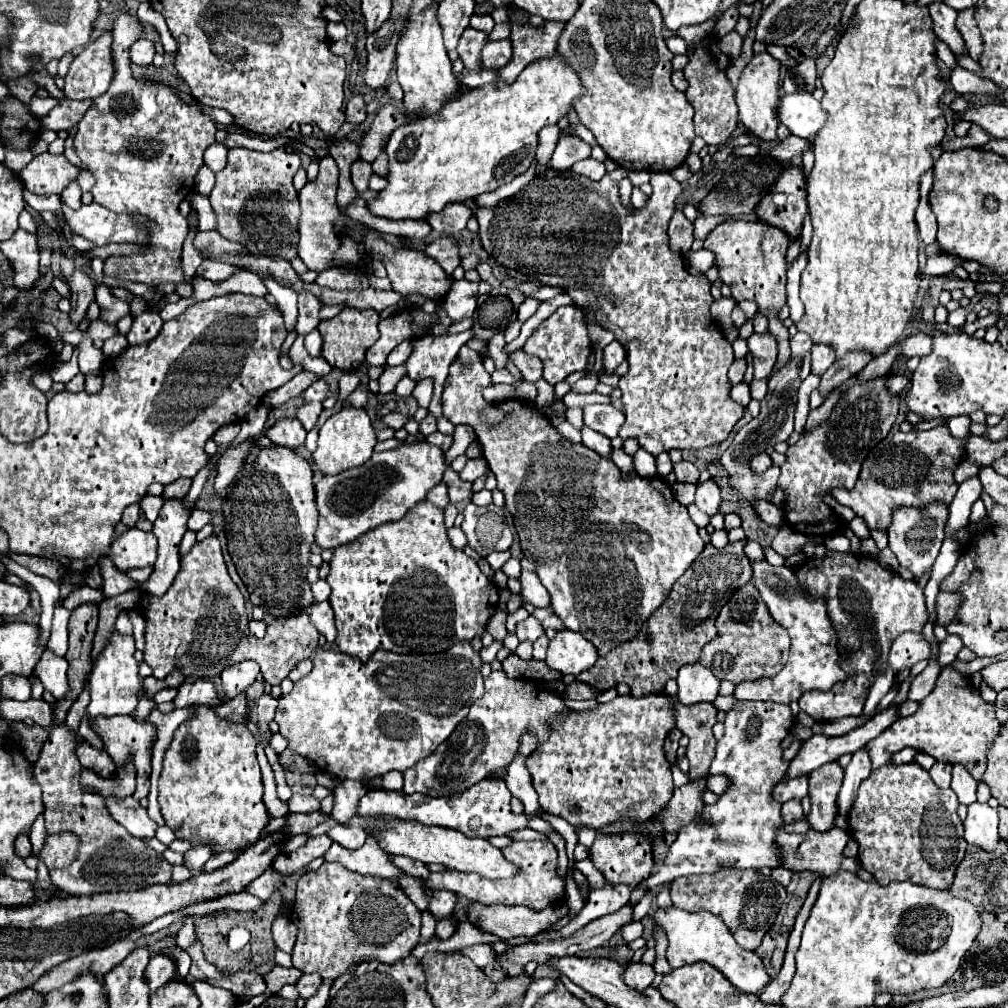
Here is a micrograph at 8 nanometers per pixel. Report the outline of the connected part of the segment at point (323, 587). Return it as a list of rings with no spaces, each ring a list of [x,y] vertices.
[[[317,580],[315,584],[311,584],[311,592],[313,592],[313,604],[325,602],[325,600],[327,600],[327,596],[331,594],[329,584],[327,584],[325,580]]]

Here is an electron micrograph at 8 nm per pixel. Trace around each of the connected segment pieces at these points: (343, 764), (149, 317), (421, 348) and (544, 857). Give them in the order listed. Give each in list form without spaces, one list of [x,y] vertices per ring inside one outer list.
[[[457,642],[453,644],[449,650],[439,652],[439,654],[393,654],[393,652],[385,652],[385,650],[377,650],[369,656],[367,662],[359,662],[357,658],[343,654],[343,652],[331,652],[331,650],[321,650],[315,654],[313,658],[313,670],[309,672],[307,678],[295,682],[291,694],[281,696],[279,698],[279,706],[275,712],[275,722],[279,724],[279,732],[289,740],[289,750],[305,756],[307,760],[311,760],[321,772],[331,774],[339,780],[373,780],[375,776],[383,776],[391,770],[405,770],[411,768],[411,764],[415,764],[417,760],[427,758],[441,742],[445,742],[451,732],[457,728],[457,724],[467,716],[471,704],[483,696],[483,676],[481,676],[481,656],[479,652],[473,650],[473,646],[469,642]]]
[[[145,310],[143,314],[133,318],[133,326],[127,334],[127,340],[129,344],[145,344],[147,340],[157,336],[161,326],[163,326],[163,320],[159,316],[159,310]]]
[[[473,330],[459,332],[459,334],[443,334],[443,336],[431,336],[431,334],[427,334],[427,336],[415,340],[413,354],[411,354],[411,358],[407,360],[407,364],[405,364],[407,376],[409,376],[411,380],[415,380],[415,382],[419,382],[419,380],[423,380],[423,378],[433,378],[433,380],[435,380],[435,392],[433,392],[433,400],[431,400],[429,410],[431,410],[431,412],[435,414],[435,418],[437,418],[439,432],[449,434],[449,436],[453,436],[455,426],[453,426],[451,422],[447,422],[447,420],[443,418],[443,414],[441,414],[441,392],[443,392],[445,378],[447,378],[447,374],[449,374],[449,364],[455,360],[459,348],[461,348],[463,344],[467,344],[471,338],[473,338]]]
[[[535,840],[535,842],[513,842],[507,848],[501,848],[505,860],[515,864],[519,872],[507,880],[489,880],[479,874],[463,874],[457,870],[443,870],[435,872],[427,878],[427,886],[431,890],[449,890],[457,896],[469,898],[471,902],[481,904],[507,904],[507,906],[527,906],[535,912],[545,910],[547,906],[565,902],[565,880],[557,874],[557,848],[549,840]]]

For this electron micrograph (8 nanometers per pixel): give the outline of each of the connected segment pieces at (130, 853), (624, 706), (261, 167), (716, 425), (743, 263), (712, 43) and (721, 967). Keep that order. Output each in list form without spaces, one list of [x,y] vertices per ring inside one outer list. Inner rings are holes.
[[[65,724],[51,728],[51,736],[43,746],[39,760],[35,762],[35,778],[43,788],[45,804],[45,830],[47,834],[71,832],[77,834],[81,844],[75,860],[63,868],[49,868],[51,880],[67,894],[99,894],[99,892],[121,892],[121,890],[141,890],[151,884],[171,882],[171,864],[147,846],[145,840],[131,836],[123,826],[119,826],[107,812],[105,800],[83,792],[79,788],[79,760],[75,756],[75,744],[83,740],[79,734],[71,734]]]
[[[701,664],[683,666],[677,676],[677,686],[677,696],[617,696],[615,700],[599,704],[591,710],[573,710],[567,716],[551,716],[547,720],[549,736],[539,746],[539,750],[535,750],[525,760],[525,766],[531,772],[533,788],[541,798],[541,808],[553,816],[565,818],[571,826],[587,826],[597,832],[615,822],[645,822],[651,816],[659,814],[673,796],[671,762],[665,758],[663,742],[675,728],[675,700],[677,704],[689,706],[697,702],[713,702],[719,696],[719,680]]]
[[[231,148],[229,162],[221,172],[217,172],[217,182],[209,196],[217,216],[217,232],[231,242],[243,244],[253,256],[283,260],[295,258],[299,240],[299,232],[295,228],[299,220],[299,198],[293,186],[293,176],[299,166],[299,154],[287,152],[285,148],[277,148],[269,154]],[[255,216],[259,216],[259,222],[239,222]]]
[[[617,168],[613,170],[611,174],[605,174],[599,182],[593,182],[585,176],[579,176],[579,174],[573,174],[569,170],[565,172],[559,172],[559,170],[545,170],[545,172],[537,172],[535,178],[523,186],[517,194],[501,200],[495,208],[477,208],[477,222],[479,222],[479,238],[481,238],[481,246],[483,250],[495,258],[495,262],[505,268],[505,270],[515,270],[515,272],[521,272],[525,276],[533,274],[531,278],[543,286],[561,286],[573,300],[573,304],[581,310],[591,310],[593,308],[593,314],[595,314],[595,322],[599,326],[603,326],[605,330],[611,330],[615,334],[615,340],[623,344],[623,348],[627,350],[627,362],[629,362],[629,372],[625,376],[621,376],[619,380],[619,388],[623,392],[623,406],[625,406],[625,424],[621,426],[619,430],[619,436],[623,440],[627,438],[635,438],[639,442],[639,446],[643,450],[647,450],[649,454],[657,456],[661,452],[667,452],[667,450],[673,450],[673,448],[689,448],[689,450],[697,450],[697,448],[705,448],[705,446],[713,446],[713,444],[721,444],[729,432],[733,430],[735,422],[743,416],[743,406],[739,406],[737,402],[731,400],[729,396],[729,390],[731,390],[731,382],[727,378],[727,370],[731,366],[731,362],[735,360],[733,358],[733,348],[731,344],[723,338],[719,326],[715,326],[711,314],[709,314],[709,306],[713,302],[713,296],[711,296],[711,284],[707,282],[705,276],[697,274],[689,274],[685,270],[685,262],[683,255],[671,251],[669,248],[669,236],[667,236],[667,224],[675,212],[675,200],[677,196],[681,194],[681,184],[667,172],[653,172],[651,174],[651,186],[653,186],[653,194],[649,196],[647,204],[643,208],[625,208],[619,200],[619,188],[617,188],[617,182],[623,178],[625,170],[623,168]]]
[[[727,220],[721,226],[717,226],[704,241],[703,248],[711,250],[715,254],[715,266],[721,266],[721,280],[727,284],[733,292],[733,298],[737,302],[741,300],[755,300],[759,304],[759,310],[767,314],[769,318],[769,332],[777,340],[779,358],[777,366],[773,367],[771,375],[783,367],[789,360],[789,332],[777,318],[777,312],[781,306],[785,306],[785,252],[789,248],[789,238],[779,228],[773,228],[763,222],[747,222],[747,220]]]
[[[709,34],[701,42],[693,42],[687,46],[689,64],[683,68],[683,74],[689,82],[685,90],[687,100],[695,108],[695,134],[701,136],[709,146],[725,144],[731,138],[731,132],[737,128],[737,104],[735,104],[735,88],[731,86],[725,70],[731,60],[719,50],[717,34]]]
[[[669,906],[669,908],[655,908],[655,912],[651,914],[651,920],[655,926],[663,928],[663,932],[667,934],[667,942],[669,942],[667,962],[671,964],[671,968],[679,968],[683,964],[707,962],[713,968],[717,968],[725,978],[729,978],[733,986],[749,994],[757,994],[757,990],[765,988],[771,982],[761,958],[755,952],[743,950],[735,942],[735,938],[731,936],[723,920],[719,920],[719,916],[711,912],[687,912],[687,910]]]

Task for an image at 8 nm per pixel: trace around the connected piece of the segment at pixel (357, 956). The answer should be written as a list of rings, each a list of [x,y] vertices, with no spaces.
[[[325,862],[319,870],[307,870],[297,880],[295,894],[295,916],[291,912],[291,922],[297,926],[297,942],[293,948],[293,966],[301,972],[317,972],[321,978],[335,980],[341,976],[349,964],[355,962],[395,962],[401,956],[409,954],[419,940],[421,930],[421,912],[419,908],[395,888],[389,880],[377,876],[363,876],[343,868],[341,864]]]

